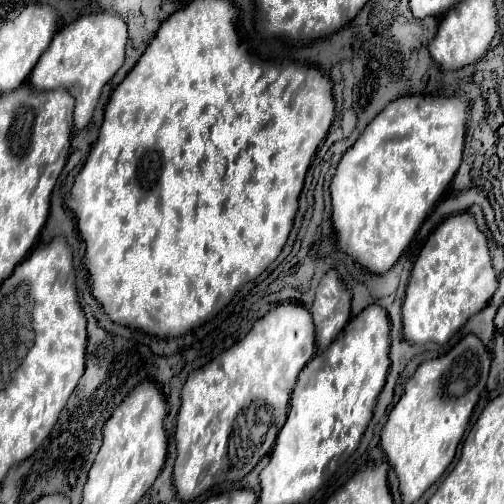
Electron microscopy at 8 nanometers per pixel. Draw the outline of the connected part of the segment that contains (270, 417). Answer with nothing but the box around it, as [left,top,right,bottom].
[174,304,316,500]

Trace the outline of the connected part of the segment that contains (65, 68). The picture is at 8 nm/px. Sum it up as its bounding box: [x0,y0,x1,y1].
[30,12,128,130]

